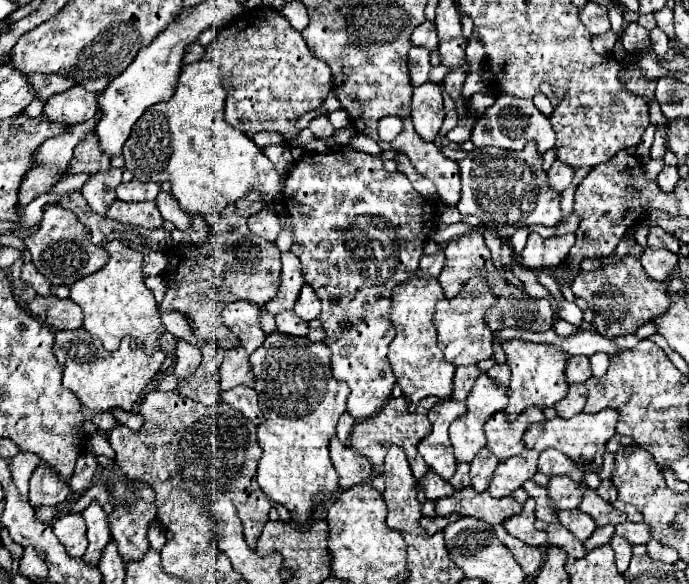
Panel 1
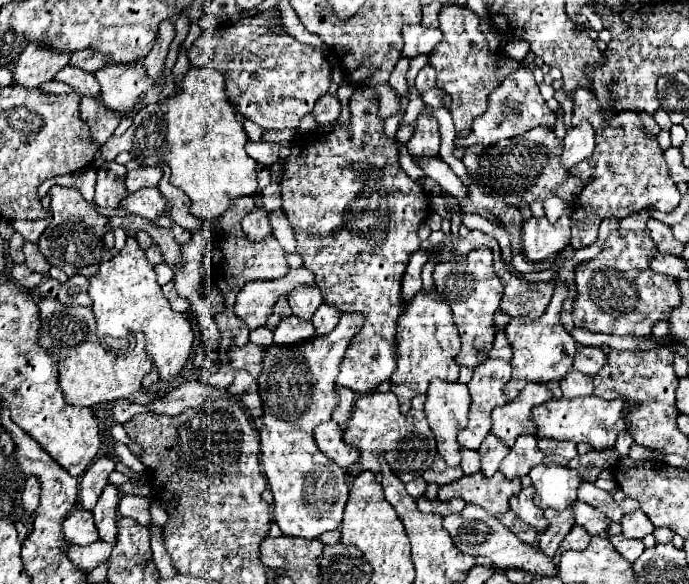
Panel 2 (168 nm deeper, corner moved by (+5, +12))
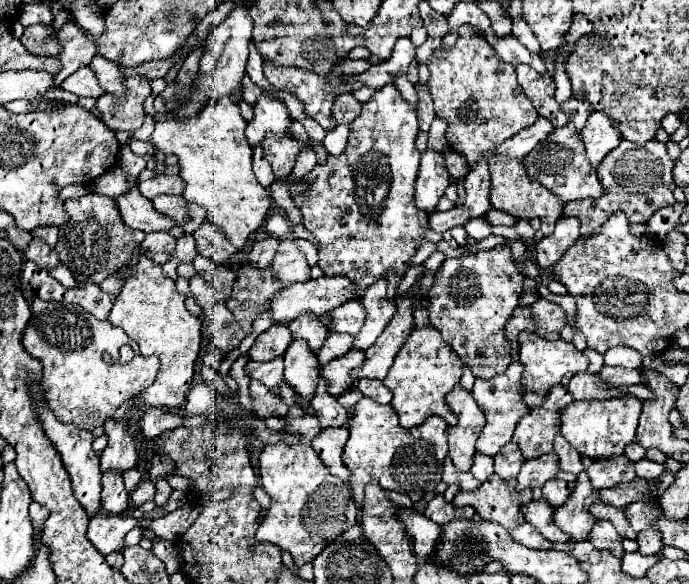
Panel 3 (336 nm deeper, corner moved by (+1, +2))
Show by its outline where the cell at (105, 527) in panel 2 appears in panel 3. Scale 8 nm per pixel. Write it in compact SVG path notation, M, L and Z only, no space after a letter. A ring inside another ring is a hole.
M119 472L103 474L101 508L105 514L123 514L129 506L129 490L123 486L123 476Z

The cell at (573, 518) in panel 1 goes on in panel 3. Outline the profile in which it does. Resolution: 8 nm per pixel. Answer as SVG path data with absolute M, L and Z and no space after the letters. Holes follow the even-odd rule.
M597 520L591 534L589 534L589 542L597 548L597 550L609 550L613 556L621 558L623 556L623 546L621 546L621 536L615 530L615 526L611 526L611 522L605 520Z

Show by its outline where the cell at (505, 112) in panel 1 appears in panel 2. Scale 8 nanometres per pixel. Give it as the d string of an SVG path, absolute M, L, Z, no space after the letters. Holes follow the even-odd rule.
M519 68L519 70L511 72L503 80L503 84L499 88L495 88L495 92L491 92L489 112L485 112L485 116L481 116L479 120L475 120L471 134L467 138L463 138L463 140L457 138L457 146L465 148L471 144L495 144L497 140L525 134L527 130L535 128L535 126L553 128L555 126L555 114L549 110L547 102L543 100L539 86L533 80L533 70Z

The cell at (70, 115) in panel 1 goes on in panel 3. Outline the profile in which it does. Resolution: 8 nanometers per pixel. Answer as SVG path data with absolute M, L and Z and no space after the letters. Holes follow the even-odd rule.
M83 66L75 74L71 74L71 78L65 78L61 88L67 90L67 92L73 92L77 96L99 98L103 94L103 88L97 84L95 72L89 66Z

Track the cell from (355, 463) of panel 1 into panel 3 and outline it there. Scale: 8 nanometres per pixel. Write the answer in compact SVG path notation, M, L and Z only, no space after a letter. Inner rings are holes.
M325 428L311 442L313 450L323 460L323 464L329 468L329 472L333 476L341 478L343 482L349 480L349 470L347 470L347 466L341 460L341 452L343 452L343 446L345 446L347 438L349 438L349 430L347 428Z

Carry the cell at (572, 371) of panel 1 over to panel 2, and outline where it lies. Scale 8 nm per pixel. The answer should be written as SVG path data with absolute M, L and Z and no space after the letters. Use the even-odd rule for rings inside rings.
M579 346L573 368L579 372L587 372L589 376L595 376L599 368L607 364L607 356L597 346Z

